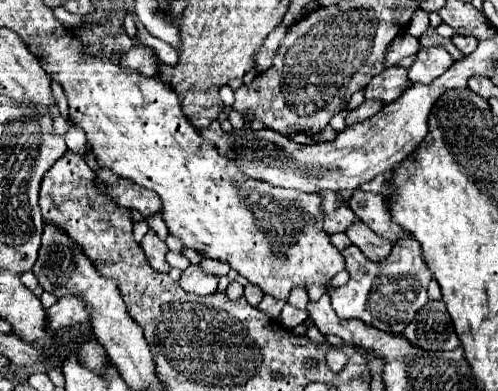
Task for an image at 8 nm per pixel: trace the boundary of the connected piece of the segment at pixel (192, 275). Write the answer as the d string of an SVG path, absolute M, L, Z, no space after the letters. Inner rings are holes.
M191 264L187 270L183 270L179 284L185 292L193 292L197 296L207 296L207 294L217 292L217 280L219 280L217 276L207 276L201 272L199 266Z

